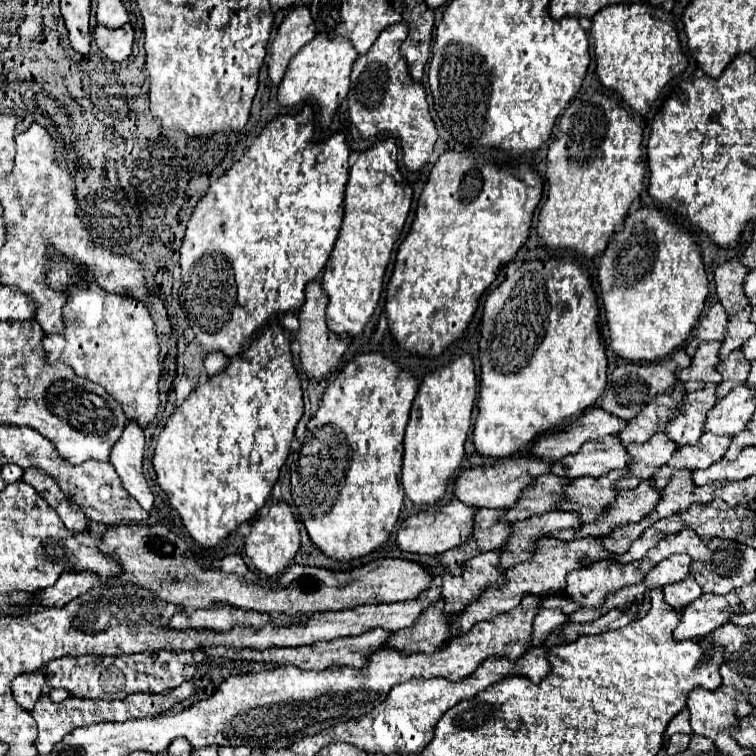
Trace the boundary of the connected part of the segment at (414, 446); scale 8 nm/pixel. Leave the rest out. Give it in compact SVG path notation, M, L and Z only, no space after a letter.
M465 354L453 360L449 366L429 374L413 400L403 454L403 488L413 504L435 506L447 492L449 480L459 470L465 456L463 446L471 426L471 412L477 394L475 366Z

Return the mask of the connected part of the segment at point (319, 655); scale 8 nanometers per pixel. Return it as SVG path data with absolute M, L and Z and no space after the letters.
M373 628L361 636L351 636L351 638L335 638L331 642L315 642L311 646L297 646L297 648L267 648L267 650L253 650L253 648L243 648L243 650L231 650L225 646L219 648L203 648L201 652L213 660L213 658L229 658L229 660L243 660L243 662L257 662L257 664L273 664L273 666L297 666L301 670L325 670L331 666L351 666L351 668L365 668L369 664L371 654L381 650L385 642L389 640L393 632L383 630L383 628Z

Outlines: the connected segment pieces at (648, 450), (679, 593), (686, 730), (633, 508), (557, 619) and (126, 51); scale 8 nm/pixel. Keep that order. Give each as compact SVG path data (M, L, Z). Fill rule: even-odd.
M657 432L653 438L649 438L645 444L631 444L629 446L629 454L631 454L631 464L629 464L628 469L629 469L629 474L627 477L630 478L638 478L639 477L634 477L633 475L636 475L636 471L634 470L635 467L637 466L663 466L671 456L673 456L673 452L677 450L677 444L673 442L673 440L669 440L667 438L667 434L665 432Z
M687 574L685 580L675 582L675 584L671 584L671 586L663 587L663 594L665 594L665 602L667 602L669 606L681 610L681 608L685 608L691 600L697 600L697 598L703 594L703 590L701 590L699 584L695 582L693 574Z
M681 710L673 720L671 720L671 726L667 728L667 738L675 732L683 732L683 734L691 734L691 726L689 726L689 714L687 710Z
M643 480L637 488L633 490L619 490L619 498L615 498L613 510L603 514L599 522L583 526L583 534L591 538L605 538L609 536L615 528L631 522L639 522L647 514L655 510L655 506L661 500L661 492L655 490L651 480Z
M541 608L533 622L533 646L539 646L547 640L547 636L567 622L567 616L561 610L545 610Z
M129 24L109 30L105 26L95 28L95 42L97 48L113 62L123 62L131 54L133 46L133 28Z

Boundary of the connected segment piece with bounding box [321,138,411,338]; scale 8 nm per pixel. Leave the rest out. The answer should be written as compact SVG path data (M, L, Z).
M383 138L361 152L349 170L343 226L321 276L323 292L329 298L327 328L337 336L355 338L369 322L383 290L389 256L411 208L411 194L407 194L399 172L397 152L395 140Z

